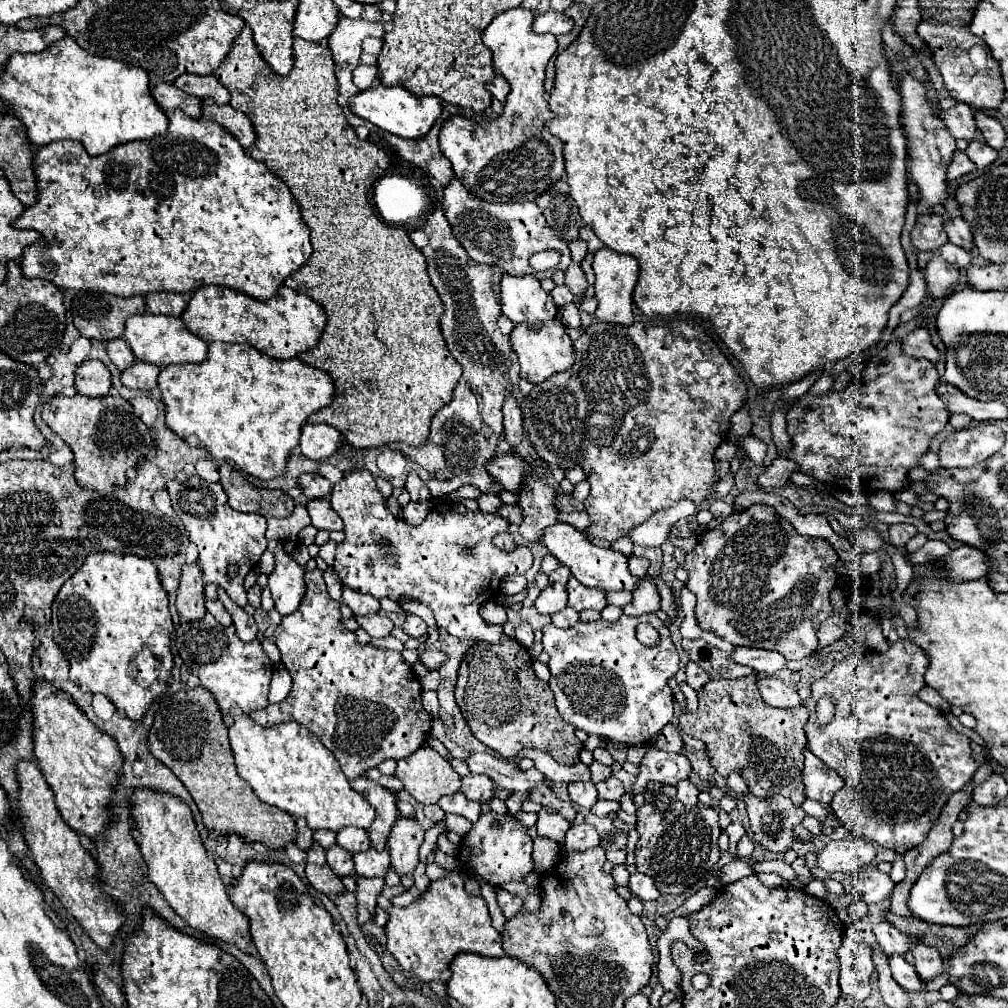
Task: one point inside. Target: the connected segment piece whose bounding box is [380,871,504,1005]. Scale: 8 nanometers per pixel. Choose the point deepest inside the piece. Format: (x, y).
(424, 938)

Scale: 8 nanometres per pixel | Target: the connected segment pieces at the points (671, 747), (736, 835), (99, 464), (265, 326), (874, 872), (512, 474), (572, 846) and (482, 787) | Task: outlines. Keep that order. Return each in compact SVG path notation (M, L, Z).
M668 723L668 725L662 727L660 737L656 737L654 747L662 749L662 751L670 751L670 753L680 753L682 747L684 747L684 741L682 741L678 729L672 723Z
M730 823L726 828L725 832L727 833L729 837L729 849L728 853L736 859L737 853L737 843L740 840L740 838L745 834L744 827L739 823Z
M56 395L44 403L42 419L72 449L76 463L74 475L78 485L102 495L112 493L116 487L124 487L128 483L126 471L138 467L140 459L144 459L146 453L154 447L152 429L142 423L138 415L134 415L132 405L122 397L108 395L88 399L84 395Z
M204 285L194 291L182 321L192 329L194 335L204 341L230 341L230 343L250 343L262 353L274 359L294 359L306 349L316 347L320 333L326 327L326 313L316 301L288 287L280 287L278 295L268 301L258 301L230 287Z
M868 867L858 875L858 879L852 879L852 887L866 903L880 903L892 895L896 883L890 879L890 875L880 873L876 867Z
M500 455L488 463L488 473L496 477L502 489L518 493L520 485L528 477L528 465L520 455Z
M588 823L582 825L572 825L566 831L566 839L564 839L564 847L568 851L586 851L590 847L600 845L600 835L596 833L596 829Z
M468 775L462 777L460 791L478 803L488 803L494 799L494 781L488 775Z

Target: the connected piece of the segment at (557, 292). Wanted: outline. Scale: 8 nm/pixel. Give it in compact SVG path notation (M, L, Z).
M566 285L554 287L554 289L550 291L550 295L554 297L554 301L556 301L556 305L558 305L558 307L562 307L562 305L566 305L566 303L574 303L574 301L576 301L576 295L574 295Z

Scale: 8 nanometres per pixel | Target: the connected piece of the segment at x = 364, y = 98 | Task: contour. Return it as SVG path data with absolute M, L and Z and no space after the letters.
M372 87L366 91L360 91L358 95L350 97L350 109L360 115L362 119L374 123L376 127L390 131L398 137L404 139L420 139L424 137L430 127L434 125L434 121L442 115L442 105L440 99L434 95L412 95L402 87Z

